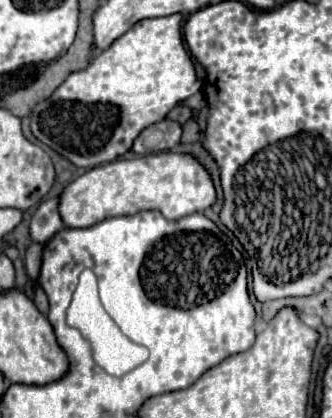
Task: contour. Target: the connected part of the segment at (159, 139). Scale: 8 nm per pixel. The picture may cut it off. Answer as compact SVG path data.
M161 120L157 124L151 124L137 136L137 140L133 142L133 152L143 156L151 152L171 150L181 142L181 134L183 134L183 128L179 122Z

